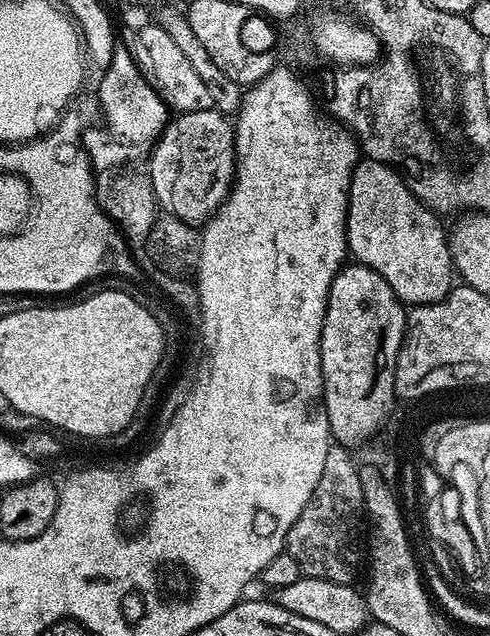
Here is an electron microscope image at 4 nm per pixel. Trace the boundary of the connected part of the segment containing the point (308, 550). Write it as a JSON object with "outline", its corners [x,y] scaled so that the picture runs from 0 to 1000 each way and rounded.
{"outline":[[[684,700],[663,719],[659,755],[637,775],[614,813],[590,832],[582,866],[606,882],[620,906],[663,914],[722,918],[724,840],[733,822],[724,814],[743,802],[741,778],[729,752],[729,730],[702,704]]]}

